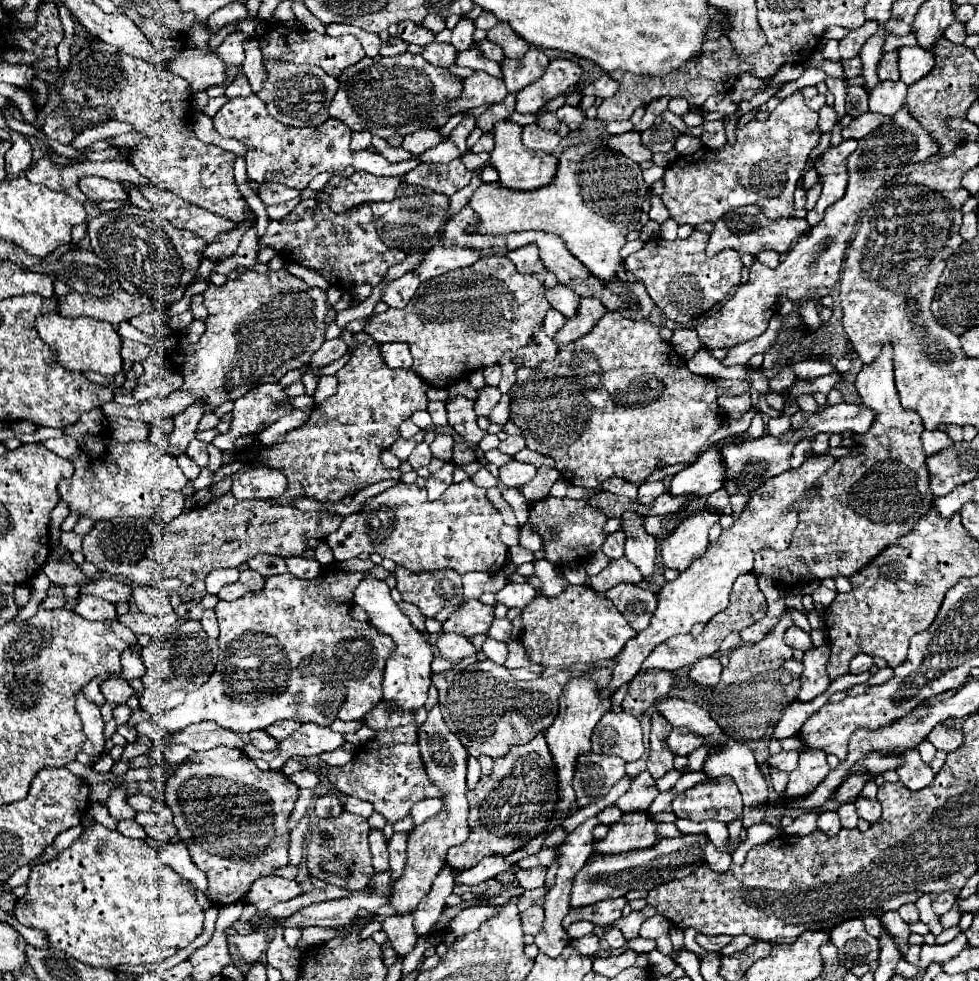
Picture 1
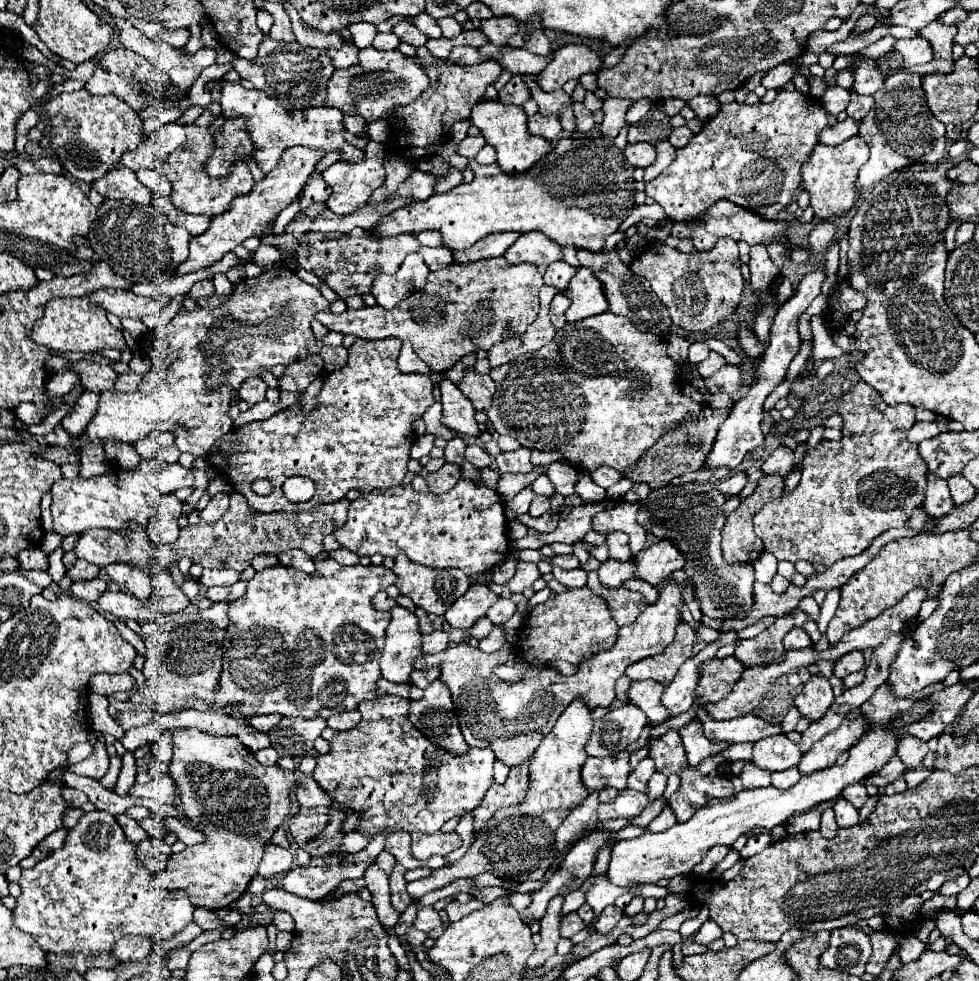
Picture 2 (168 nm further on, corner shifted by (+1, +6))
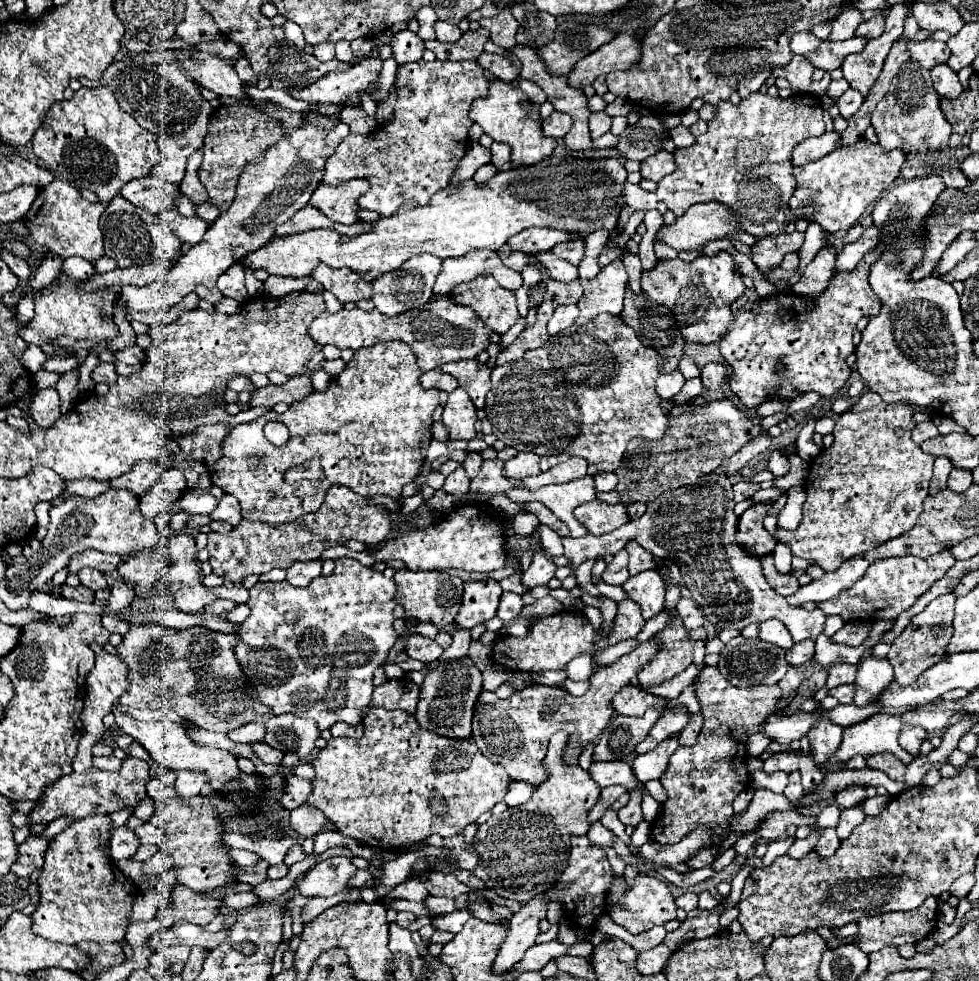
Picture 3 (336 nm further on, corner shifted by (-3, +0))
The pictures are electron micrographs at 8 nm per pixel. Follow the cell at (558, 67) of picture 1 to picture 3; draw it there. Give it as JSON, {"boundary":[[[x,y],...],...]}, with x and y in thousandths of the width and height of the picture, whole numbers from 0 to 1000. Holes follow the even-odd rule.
{"boundary":[[[633,34],[619,46],[611,48],[607,54],[590,62],[586,70],[580,74],[580,87],[594,91],[613,76],[619,76],[629,70],[644,70],[652,62],[652,58],[654,44],[648,40],[648,34]]]}

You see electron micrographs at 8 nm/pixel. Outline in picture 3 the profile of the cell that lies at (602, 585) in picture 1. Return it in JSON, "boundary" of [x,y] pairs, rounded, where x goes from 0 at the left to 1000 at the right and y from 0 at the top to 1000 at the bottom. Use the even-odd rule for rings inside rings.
{"boundary":[[[635,560],[627,566],[625,574],[619,578],[615,592],[621,596],[637,596],[637,592],[644,588],[641,584],[641,564]]]}

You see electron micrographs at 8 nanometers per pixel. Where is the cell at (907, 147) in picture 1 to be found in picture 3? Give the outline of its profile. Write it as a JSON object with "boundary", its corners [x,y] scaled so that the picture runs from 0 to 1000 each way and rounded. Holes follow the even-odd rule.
{"boundary":[[[925,62],[913,78],[909,93],[895,107],[891,115],[891,129],[897,140],[897,148],[903,154],[921,152],[925,164],[919,172],[919,182],[936,182],[944,178],[960,178],[970,166],[970,125],[960,113],[960,97],[952,89],[950,72]]]}

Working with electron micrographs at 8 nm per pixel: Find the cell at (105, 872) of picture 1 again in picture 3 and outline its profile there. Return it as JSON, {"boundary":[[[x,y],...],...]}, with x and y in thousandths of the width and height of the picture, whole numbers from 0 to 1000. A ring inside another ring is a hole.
{"boundary":[[[92,831],[88,835],[76,837],[63,849],[55,853],[51,865],[45,872],[43,892],[39,894],[41,904],[41,920],[33,935],[33,949],[45,957],[80,963],[82,959],[96,959],[96,961],[123,961],[129,955],[133,943],[135,923],[141,914],[141,904],[135,896],[131,896],[112,874],[112,853],[114,853],[114,835],[112,831]]]}

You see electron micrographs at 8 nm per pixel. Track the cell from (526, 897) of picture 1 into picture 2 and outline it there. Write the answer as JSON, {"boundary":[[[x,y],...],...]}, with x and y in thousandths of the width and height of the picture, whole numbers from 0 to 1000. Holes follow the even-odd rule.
{"boundary":[[[603,808],[570,843],[568,847],[568,863],[570,870],[578,865],[578,861],[597,845],[605,845],[611,837],[611,808]]]}

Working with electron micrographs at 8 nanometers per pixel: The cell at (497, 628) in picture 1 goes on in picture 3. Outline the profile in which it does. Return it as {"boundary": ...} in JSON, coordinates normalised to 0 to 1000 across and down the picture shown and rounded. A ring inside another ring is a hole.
{"boundary":[[[513,604],[511,619],[509,619],[507,627],[513,633],[521,633],[521,631],[525,631],[533,623],[533,619],[535,619],[535,615],[533,615],[531,607],[527,607],[527,604]]]}

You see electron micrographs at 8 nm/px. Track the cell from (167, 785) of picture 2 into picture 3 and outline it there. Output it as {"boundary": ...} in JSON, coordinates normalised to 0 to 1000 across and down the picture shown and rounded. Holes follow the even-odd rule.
{"boundary":[[[186,786],[186,788],[182,788],[182,792],[180,792],[178,804],[180,804],[180,808],[182,808],[184,814],[194,814],[194,812],[202,810],[208,800],[210,800],[210,790]]]}

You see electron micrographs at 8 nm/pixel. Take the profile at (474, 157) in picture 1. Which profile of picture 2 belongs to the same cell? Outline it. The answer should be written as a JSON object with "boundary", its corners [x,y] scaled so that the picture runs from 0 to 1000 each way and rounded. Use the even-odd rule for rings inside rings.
{"boundary":[[[494,148],[494,152],[486,158],[486,164],[490,168],[501,168],[501,166],[507,166],[507,152],[503,148]]]}

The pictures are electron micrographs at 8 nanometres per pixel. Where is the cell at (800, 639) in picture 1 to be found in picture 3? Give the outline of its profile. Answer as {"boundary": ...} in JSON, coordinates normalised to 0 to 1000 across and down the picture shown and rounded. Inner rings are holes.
{"boundary":[[[823,651],[819,655],[811,655],[811,660],[803,664],[803,674],[807,678],[821,678],[829,672],[829,668],[831,668],[831,653]]]}

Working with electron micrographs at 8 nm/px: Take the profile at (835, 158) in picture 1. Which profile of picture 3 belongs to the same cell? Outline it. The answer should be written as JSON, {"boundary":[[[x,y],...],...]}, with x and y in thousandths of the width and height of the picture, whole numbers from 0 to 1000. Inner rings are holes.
{"boundary":[[[878,142],[872,148],[854,152],[852,156],[817,168],[811,172],[811,180],[815,191],[807,201],[807,213],[813,221],[834,225],[846,238],[866,235],[872,231],[878,221],[883,221],[885,213],[895,207],[901,195],[905,195],[915,182],[917,174],[923,166],[921,154],[905,156],[897,146],[889,146],[887,142]]]}

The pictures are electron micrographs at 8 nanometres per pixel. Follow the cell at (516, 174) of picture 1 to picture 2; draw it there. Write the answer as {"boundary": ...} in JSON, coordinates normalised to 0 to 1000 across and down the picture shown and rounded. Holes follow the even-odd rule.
{"boundary":[[[490,101],[482,109],[480,123],[490,131],[494,142],[507,150],[509,156],[509,168],[517,176],[533,176],[539,170],[543,170],[550,162],[554,162],[564,150],[558,142],[545,140],[539,136],[539,119],[535,115],[535,109],[531,107],[515,107],[509,101]]]}

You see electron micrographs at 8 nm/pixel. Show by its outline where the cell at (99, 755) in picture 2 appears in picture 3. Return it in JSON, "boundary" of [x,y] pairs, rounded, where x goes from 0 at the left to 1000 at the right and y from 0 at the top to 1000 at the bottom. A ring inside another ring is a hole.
{"boundary":[[[127,774],[125,784],[118,788],[106,786],[100,782],[94,782],[86,788],[72,788],[55,796],[55,800],[47,804],[43,814],[37,817],[39,823],[31,829],[31,837],[51,839],[63,831],[76,831],[78,835],[84,835],[84,833],[98,831],[98,829],[112,831],[125,823],[139,823],[141,817],[149,810],[149,804],[147,804],[149,796],[151,796],[151,778],[145,774],[137,774],[137,778],[129,778]]]}

